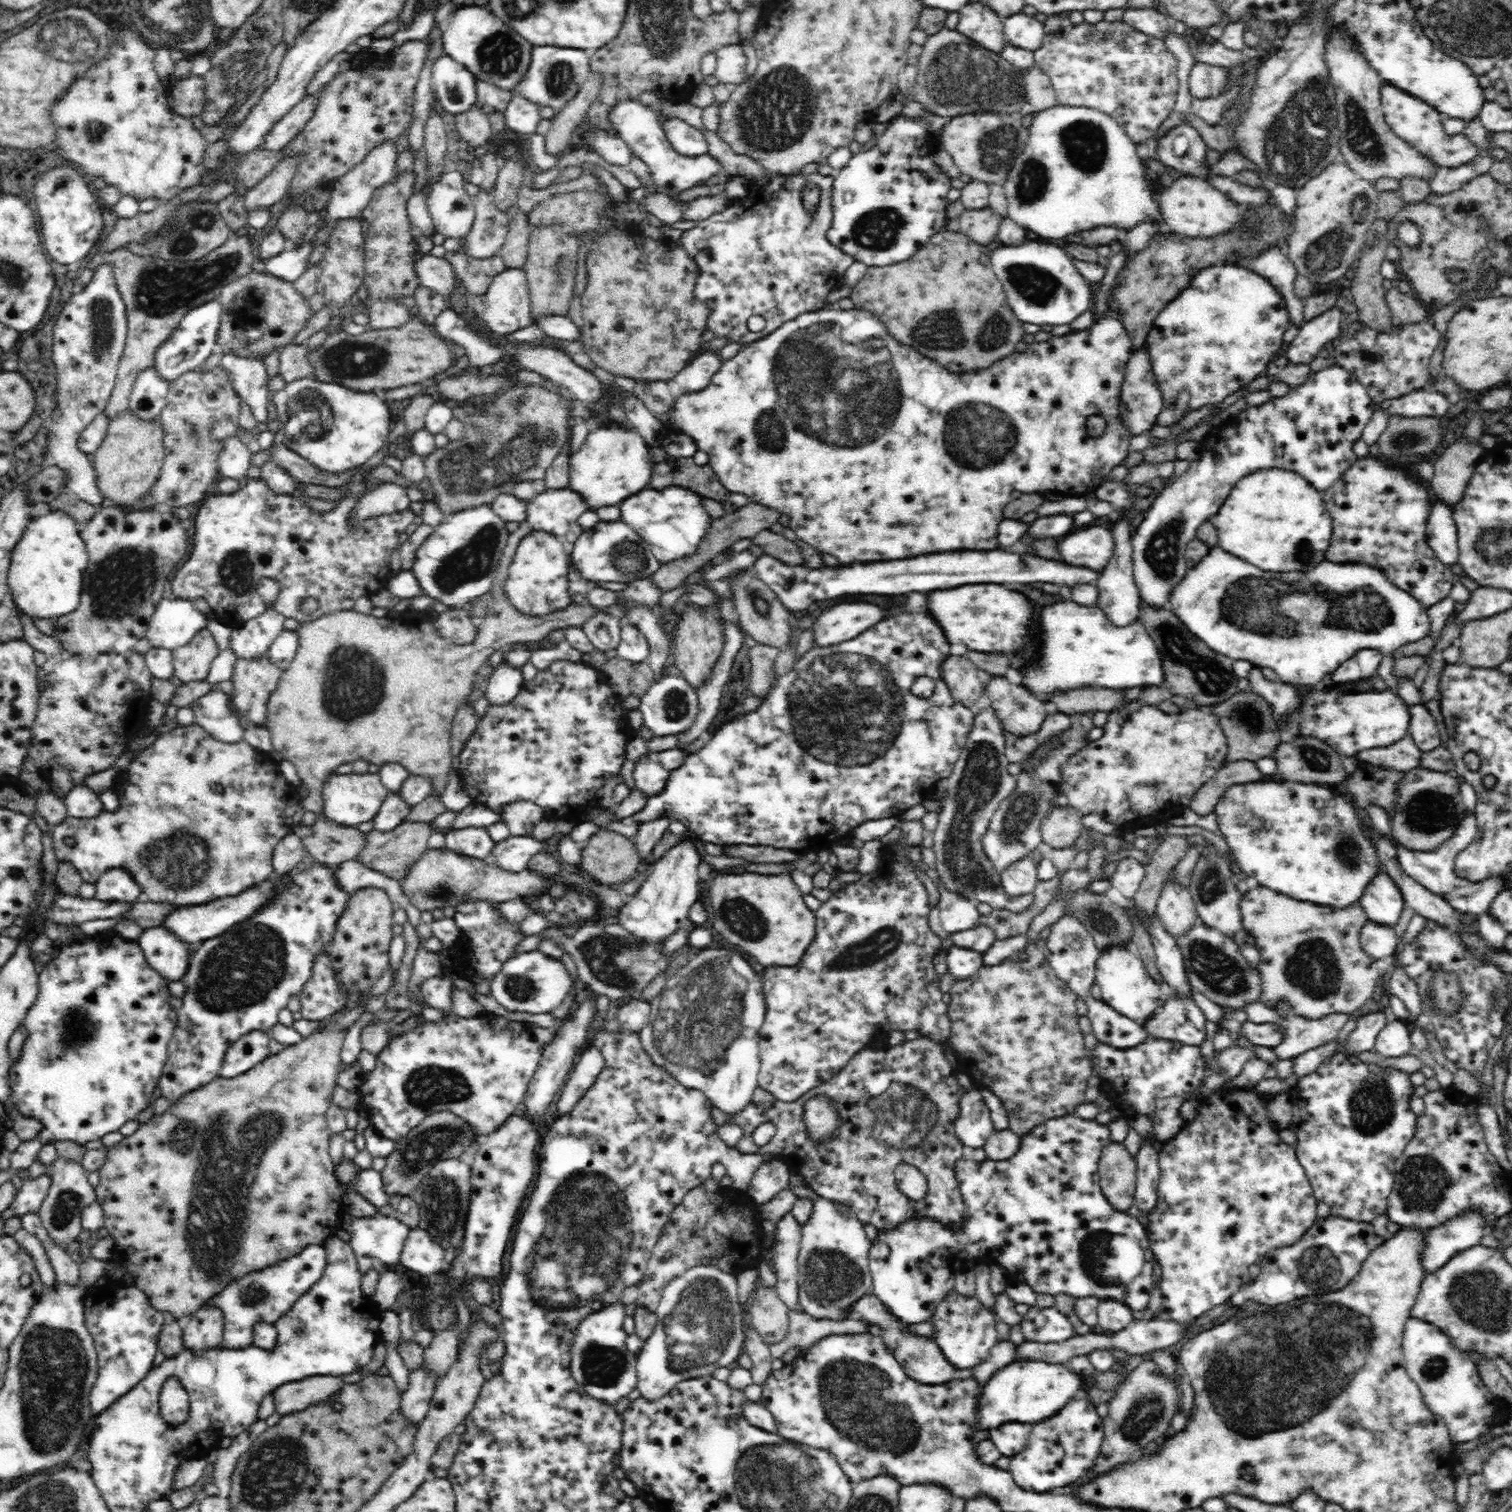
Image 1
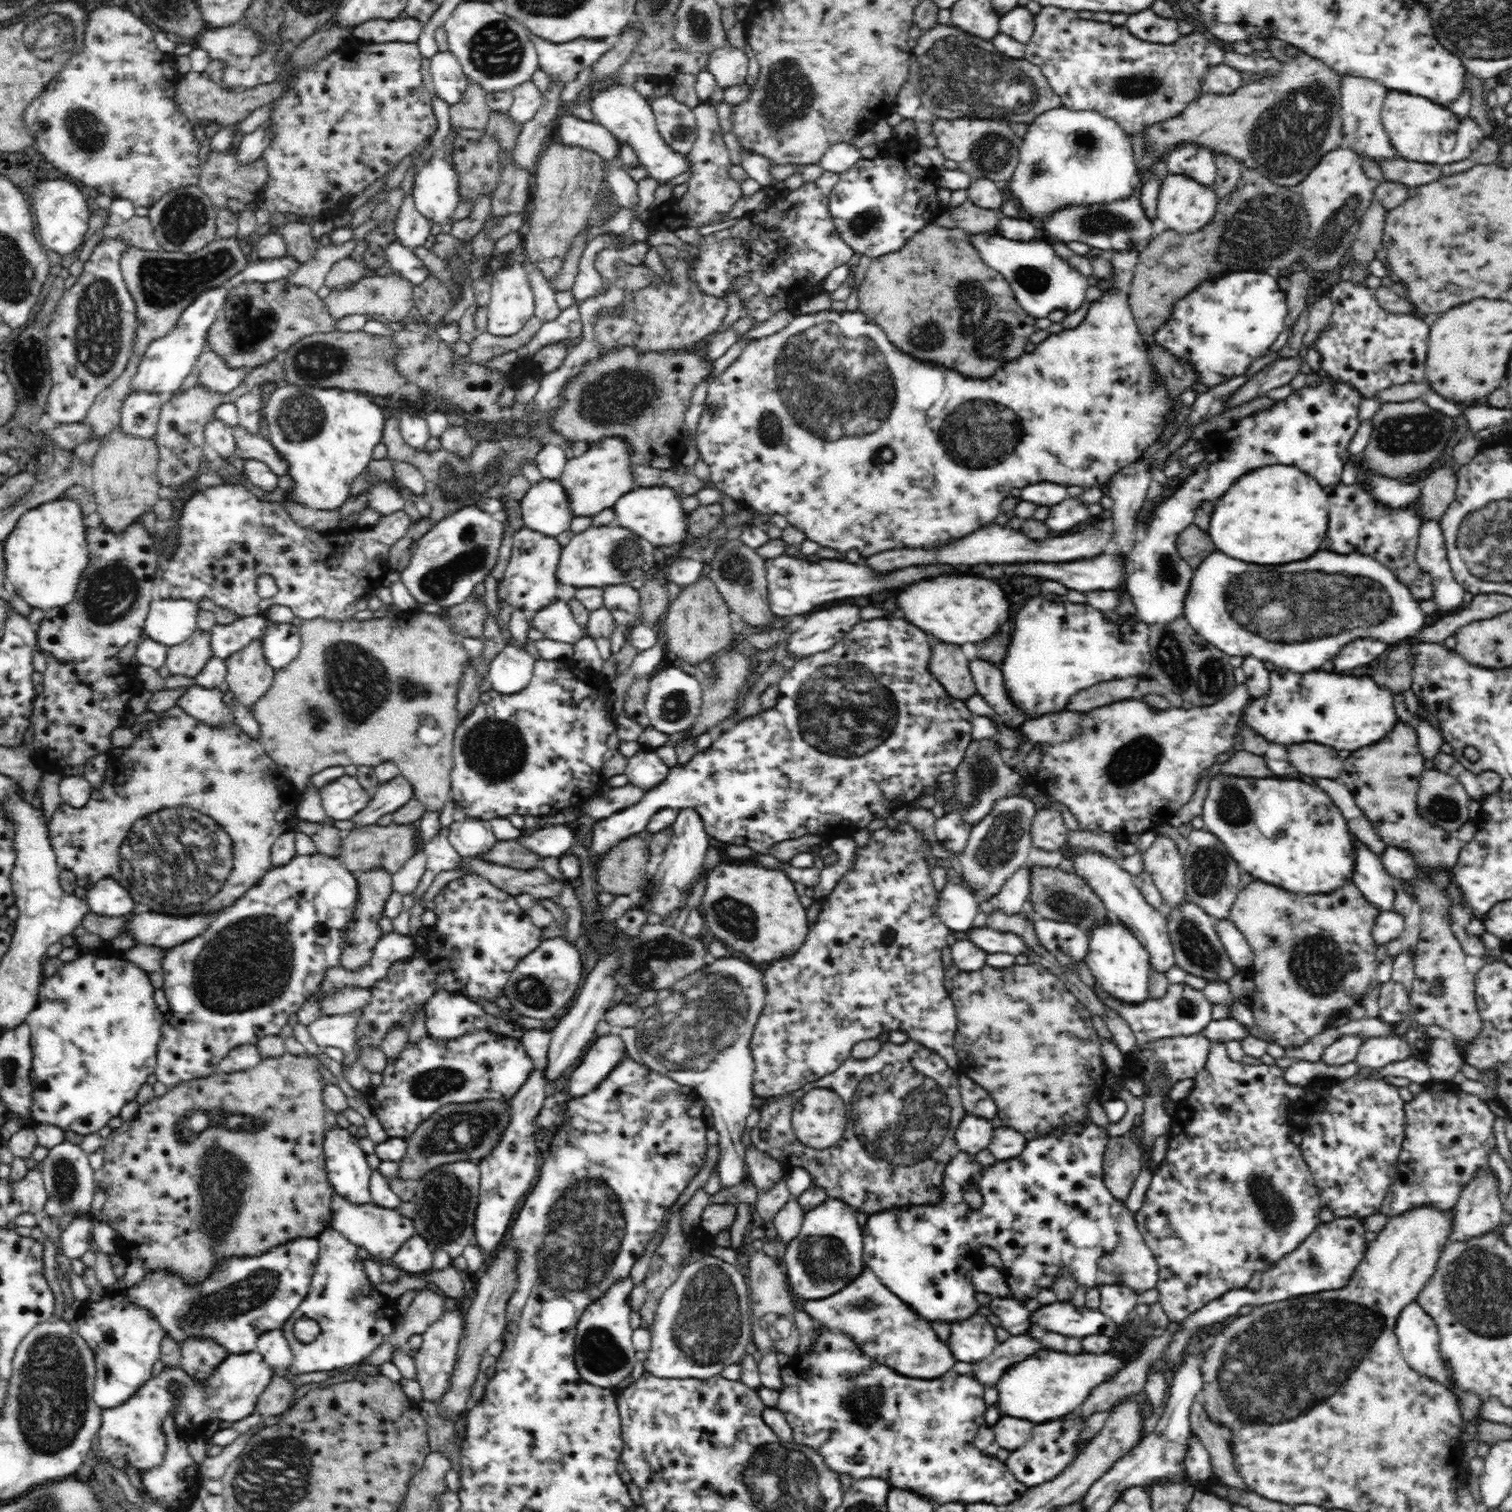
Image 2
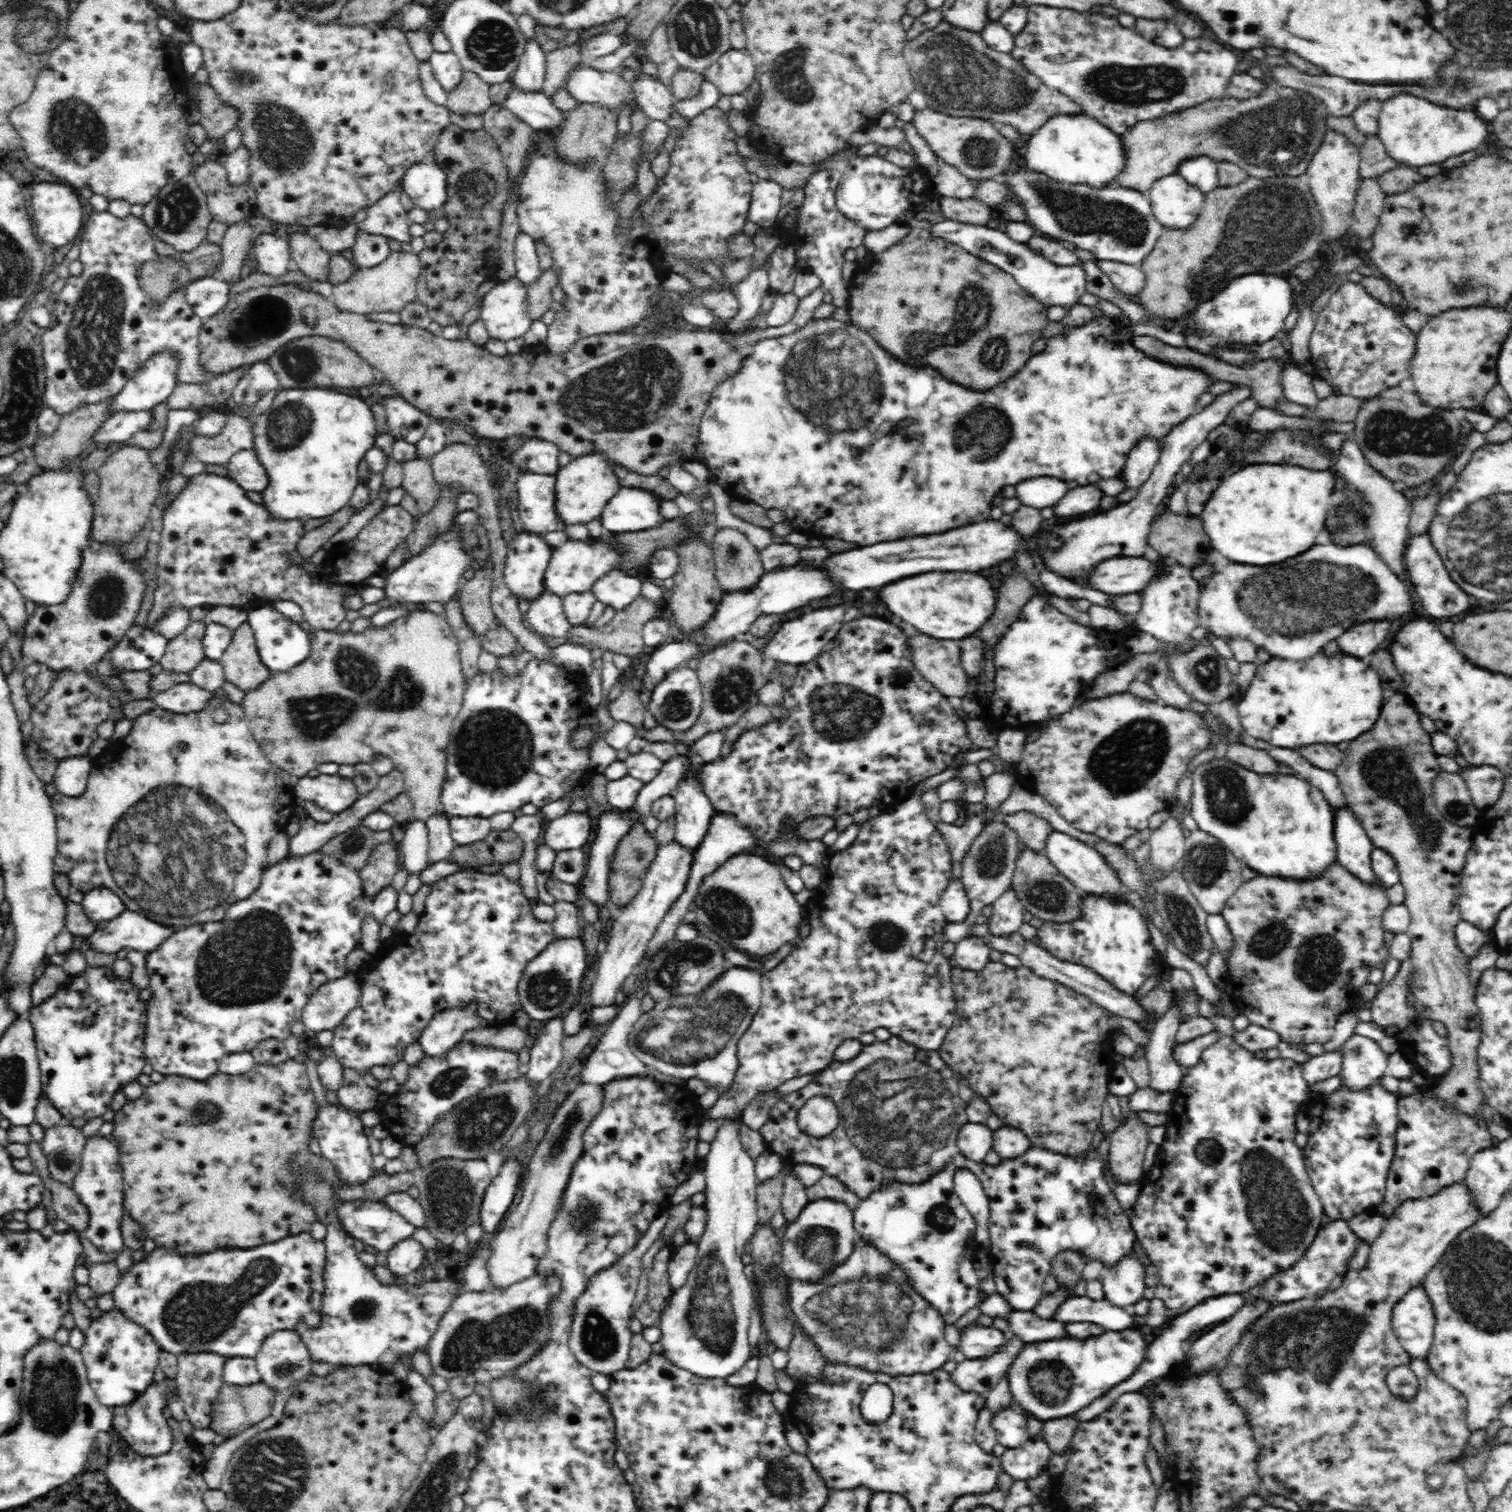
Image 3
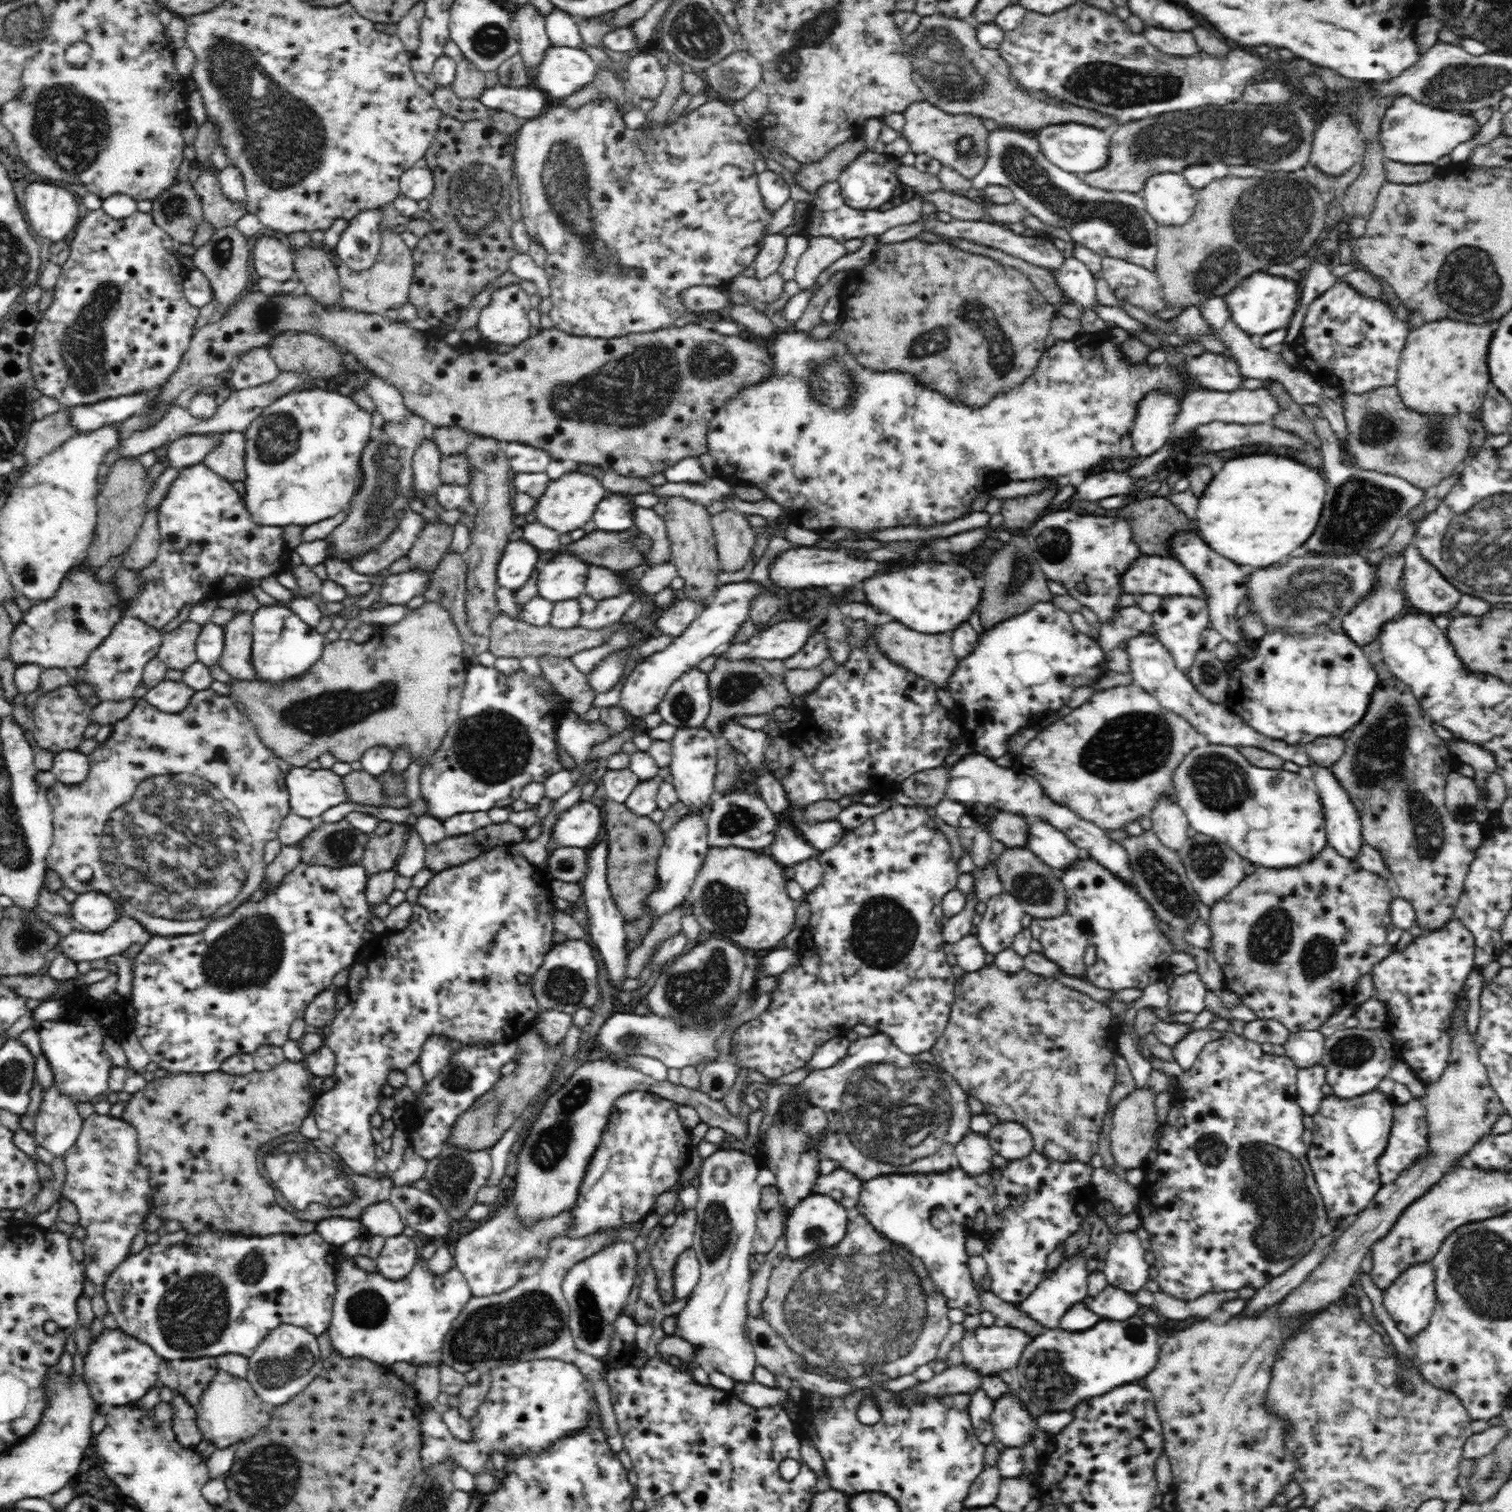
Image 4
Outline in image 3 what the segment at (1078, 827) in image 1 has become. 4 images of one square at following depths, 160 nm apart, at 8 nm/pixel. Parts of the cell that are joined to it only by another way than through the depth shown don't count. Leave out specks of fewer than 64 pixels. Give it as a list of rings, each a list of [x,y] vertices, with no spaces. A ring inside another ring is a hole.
[[[1018,811],[1010,814],[1005,814],[1000,816],[1003,823],[1016,833],[1017,839],[1019,842],[1024,842],[1028,849],[1039,852],[1045,845],[1046,837],[1048,833],[1052,830],[1049,822],[1034,816],[1031,812],[1028,811]]]

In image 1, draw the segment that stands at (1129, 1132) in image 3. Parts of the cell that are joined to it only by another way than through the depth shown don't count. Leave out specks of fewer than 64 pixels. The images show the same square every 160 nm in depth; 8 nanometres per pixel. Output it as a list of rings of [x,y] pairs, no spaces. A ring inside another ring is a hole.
[[[1110,1142],[1101,1152],[1100,1186],[1114,1209],[1127,1211],[1135,1203],[1137,1162],[1122,1142]]]

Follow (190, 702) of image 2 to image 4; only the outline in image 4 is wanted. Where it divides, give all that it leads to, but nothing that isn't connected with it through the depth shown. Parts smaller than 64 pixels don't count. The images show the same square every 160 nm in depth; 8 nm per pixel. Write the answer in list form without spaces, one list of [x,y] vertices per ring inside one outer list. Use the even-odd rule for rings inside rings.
[[[163,680],[154,688],[149,688],[143,697],[156,709],[165,713],[177,713],[189,701],[193,690],[182,680]]]

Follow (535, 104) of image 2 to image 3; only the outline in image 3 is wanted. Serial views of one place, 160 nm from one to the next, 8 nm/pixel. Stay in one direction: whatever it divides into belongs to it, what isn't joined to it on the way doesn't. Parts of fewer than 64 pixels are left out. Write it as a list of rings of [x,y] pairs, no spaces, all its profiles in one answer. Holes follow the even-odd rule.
[[[535,36],[525,40],[524,52],[512,74],[512,82],[520,91],[532,92],[543,88],[546,78],[546,52]]]

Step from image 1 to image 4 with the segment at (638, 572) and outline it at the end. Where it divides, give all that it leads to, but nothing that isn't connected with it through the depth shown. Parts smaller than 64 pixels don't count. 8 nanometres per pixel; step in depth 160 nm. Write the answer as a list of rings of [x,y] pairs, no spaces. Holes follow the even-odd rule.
[[[558,554],[540,564],[536,580],[538,595],[550,603],[578,598],[585,593],[587,566],[571,554]]]

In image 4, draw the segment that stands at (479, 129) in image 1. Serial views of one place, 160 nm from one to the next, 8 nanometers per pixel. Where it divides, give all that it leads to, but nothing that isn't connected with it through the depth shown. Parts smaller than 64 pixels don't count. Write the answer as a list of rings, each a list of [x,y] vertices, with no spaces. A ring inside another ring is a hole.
[[[462,56],[456,59],[455,77],[451,87],[459,98],[474,98],[486,88],[484,73],[474,61]]]

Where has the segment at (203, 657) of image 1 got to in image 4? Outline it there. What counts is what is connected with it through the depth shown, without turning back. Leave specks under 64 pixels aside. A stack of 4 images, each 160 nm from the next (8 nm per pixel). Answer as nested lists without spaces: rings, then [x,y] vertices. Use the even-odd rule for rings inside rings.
[[[182,622],[172,632],[163,632],[157,658],[167,669],[184,670],[198,661],[195,644],[202,627],[196,623]]]

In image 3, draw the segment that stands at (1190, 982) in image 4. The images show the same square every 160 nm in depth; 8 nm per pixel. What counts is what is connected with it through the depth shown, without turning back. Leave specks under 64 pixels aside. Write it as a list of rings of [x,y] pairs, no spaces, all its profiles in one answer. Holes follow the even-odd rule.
[[[1172,992],[1170,1006],[1156,1021],[1151,1030],[1145,1056],[1149,1064],[1150,1086],[1159,1092],[1176,1092],[1185,1073],[1178,1067],[1174,1057],[1174,1037],[1182,1022],[1184,993]]]

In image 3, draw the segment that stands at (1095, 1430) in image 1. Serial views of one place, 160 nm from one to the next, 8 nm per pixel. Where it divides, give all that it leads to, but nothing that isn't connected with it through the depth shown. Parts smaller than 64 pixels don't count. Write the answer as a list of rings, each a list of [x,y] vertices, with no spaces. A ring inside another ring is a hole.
[[[1041,1438],[1028,1440],[1018,1448],[1006,1449],[1001,1456],[1001,1470],[1013,1480],[1026,1480],[1038,1474],[1042,1467],[1048,1466],[1051,1452]]]

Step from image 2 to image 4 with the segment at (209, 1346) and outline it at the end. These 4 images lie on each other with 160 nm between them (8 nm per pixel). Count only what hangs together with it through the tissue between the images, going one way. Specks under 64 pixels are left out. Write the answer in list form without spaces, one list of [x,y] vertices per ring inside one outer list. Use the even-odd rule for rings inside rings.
[[[215,1357],[171,1361],[170,1363],[178,1371],[179,1385],[175,1393],[180,1393],[195,1406],[201,1390],[204,1390],[204,1387],[218,1372]]]

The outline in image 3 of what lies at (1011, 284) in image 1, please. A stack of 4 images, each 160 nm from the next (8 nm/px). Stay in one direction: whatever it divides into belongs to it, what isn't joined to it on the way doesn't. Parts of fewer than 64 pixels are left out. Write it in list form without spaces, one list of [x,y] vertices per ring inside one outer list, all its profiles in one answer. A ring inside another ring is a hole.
[[[950,219],[943,222],[931,223],[929,231],[932,236],[942,238],[948,243],[959,245],[978,258],[1000,267],[1002,270],[1013,274],[1014,279],[1022,285],[1022,288],[1038,297],[1046,306],[1059,305],[1069,307],[1078,303],[1080,296],[1086,294],[1087,276],[1082,265],[1071,264],[1070,266],[1056,266],[1042,256],[1032,252],[1026,244],[1015,242],[1006,233],[1000,232],[987,225],[969,225]]]

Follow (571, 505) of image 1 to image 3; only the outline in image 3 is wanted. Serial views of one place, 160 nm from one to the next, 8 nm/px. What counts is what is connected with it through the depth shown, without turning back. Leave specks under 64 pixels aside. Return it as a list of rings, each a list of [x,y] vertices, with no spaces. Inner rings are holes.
[[[520,473],[514,488],[519,496],[514,510],[520,529],[531,533],[563,530],[565,525],[553,507],[555,475]]]

